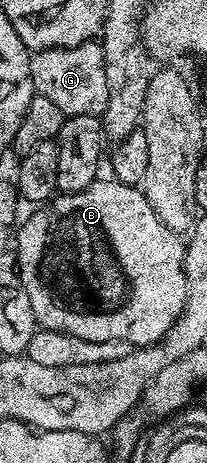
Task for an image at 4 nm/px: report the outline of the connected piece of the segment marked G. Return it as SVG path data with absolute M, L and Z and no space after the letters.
M100 41L75 44L71 48L47 48L38 50L30 57L31 80L39 96L47 96L67 116L96 114L107 108L107 68L105 53Z

